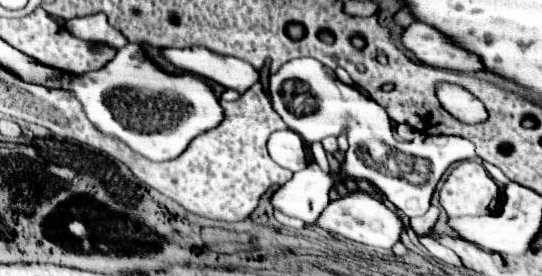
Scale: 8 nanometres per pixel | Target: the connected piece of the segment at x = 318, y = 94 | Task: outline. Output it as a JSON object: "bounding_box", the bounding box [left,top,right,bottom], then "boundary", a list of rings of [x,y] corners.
{"bounding_box":[269,57,475,219],"boundary":[[[299,57],[299,59],[287,61],[275,75],[271,75],[269,91],[271,91],[273,109],[283,117],[287,127],[293,129],[295,133],[317,133],[317,121],[323,123],[321,129],[327,135],[345,133],[347,141],[349,141],[349,151],[347,151],[345,163],[339,171],[339,179],[343,179],[347,175],[347,177],[353,177],[353,179],[365,179],[365,181],[375,183],[387,195],[387,199],[395,207],[399,207],[403,211],[403,215],[409,217],[409,219],[421,217],[429,211],[431,197],[435,193],[435,187],[437,187],[441,175],[455,161],[475,157],[475,145],[469,139],[455,137],[455,135],[425,135],[425,133],[419,133],[413,141],[397,139],[395,133],[393,133],[393,125],[391,125],[391,119],[389,119],[385,107],[381,107],[377,101],[373,101],[369,95],[365,95],[359,87],[345,85],[343,81],[339,81],[335,71],[331,71],[329,67],[321,65],[317,59],[311,59],[311,57]]]}

